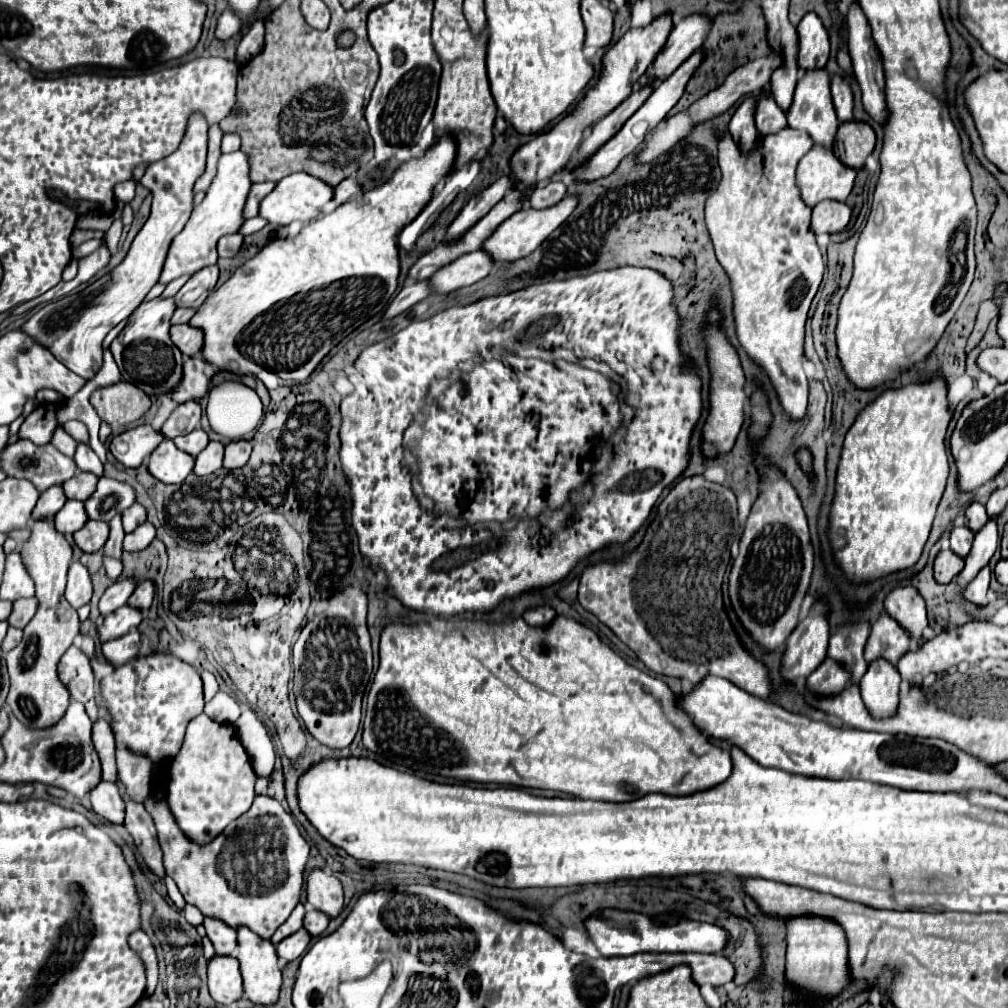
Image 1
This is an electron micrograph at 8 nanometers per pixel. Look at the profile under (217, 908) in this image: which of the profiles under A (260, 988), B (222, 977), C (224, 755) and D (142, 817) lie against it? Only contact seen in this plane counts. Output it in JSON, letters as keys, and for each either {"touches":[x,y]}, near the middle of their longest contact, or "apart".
{"A":{"touches":[254,933]},"B":"apart","C":{"touches":[187,836]},"D":{"touches":[157,838]}}

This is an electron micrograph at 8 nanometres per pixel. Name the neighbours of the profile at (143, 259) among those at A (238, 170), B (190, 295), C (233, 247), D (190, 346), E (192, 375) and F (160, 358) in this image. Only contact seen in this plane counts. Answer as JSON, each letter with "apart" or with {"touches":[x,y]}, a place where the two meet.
{"A":{"touches":[172,241]},"B":"apart","C":"apart","D":"apart","E":"apart","F":{"touches":[136,308]}}

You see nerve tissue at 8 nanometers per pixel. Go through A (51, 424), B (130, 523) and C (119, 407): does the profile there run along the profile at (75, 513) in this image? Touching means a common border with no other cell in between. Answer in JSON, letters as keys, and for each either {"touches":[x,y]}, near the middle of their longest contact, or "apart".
{"A":"apart","B":"apart","C":"apart"}

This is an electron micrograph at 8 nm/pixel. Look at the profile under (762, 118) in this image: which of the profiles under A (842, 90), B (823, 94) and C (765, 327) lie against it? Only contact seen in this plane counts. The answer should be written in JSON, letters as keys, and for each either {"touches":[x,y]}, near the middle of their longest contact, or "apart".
{"A":"apart","B":{"touches":[785,118]},"C":{"touches":[775,132]}}

